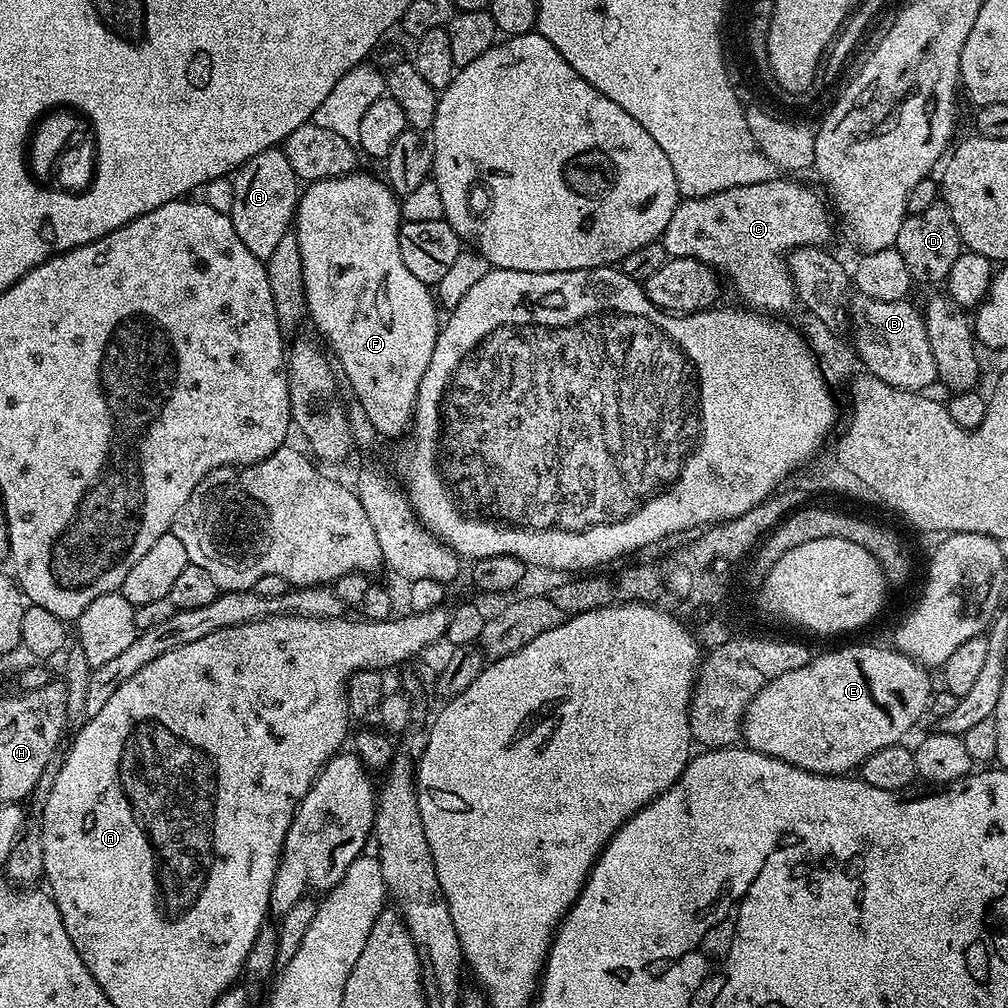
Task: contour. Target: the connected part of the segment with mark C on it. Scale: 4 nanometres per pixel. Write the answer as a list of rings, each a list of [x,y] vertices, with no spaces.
[[[773,178],[750,186],[734,186],[709,196],[681,199],[674,214],[670,214],[662,237],[669,257],[692,256],[715,268],[721,277],[736,276],[739,303],[761,314],[788,312],[798,303],[788,273],[788,253],[793,248],[827,245],[832,228],[834,232],[829,209],[819,191],[811,192],[796,178],[780,179],[784,180]]]

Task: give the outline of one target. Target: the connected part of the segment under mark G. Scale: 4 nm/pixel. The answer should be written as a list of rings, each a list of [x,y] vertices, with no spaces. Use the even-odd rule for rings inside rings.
[[[277,146],[254,154],[254,158],[236,169],[231,181],[233,208],[230,215],[234,230],[238,230],[238,238],[242,238],[246,250],[250,250],[254,258],[266,262],[270,254],[274,254],[278,242],[289,235],[296,219],[298,181],[294,170],[290,170],[290,162],[286,162],[283,147]]]

